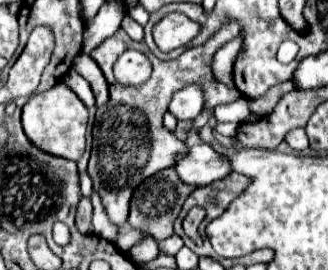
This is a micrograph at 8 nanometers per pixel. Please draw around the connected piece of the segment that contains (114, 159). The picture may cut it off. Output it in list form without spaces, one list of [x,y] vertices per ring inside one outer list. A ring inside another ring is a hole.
[[[229,22],[213,38],[209,38],[203,46],[189,48],[179,58],[163,62],[149,52],[145,42],[131,40],[127,36],[127,32],[123,28],[119,28],[113,36],[105,38],[91,52],[91,58],[99,64],[99,68],[103,70],[103,74],[109,82],[109,102],[105,106],[97,108],[95,126],[93,126],[93,148],[91,148],[91,160],[89,160],[87,172],[93,180],[93,190],[99,194],[101,204],[103,204],[109,220],[115,226],[127,224],[129,204],[131,204],[135,188],[149,176],[153,176],[165,168],[171,168],[173,156],[177,152],[185,152],[185,148],[187,148],[181,140],[177,140],[173,136],[173,132],[167,132],[163,128],[163,114],[167,112],[171,94],[189,84],[201,84],[204,91],[204,107],[211,112],[221,102],[233,102],[233,100],[241,98],[241,92],[237,92],[237,88],[229,88],[223,82],[217,82],[215,76],[211,76],[211,58],[213,58],[215,50],[219,46],[223,46],[225,42],[233,40],[237,34],[239,34],[239,24]],[[129,48],[135,48],[135,50],[143,52],[147,58],[151,58],[153,74],[151,74],[149,82],[145,82],[143,86],[125,88],[125,86],[119,86],[111,76],[113,62],[119,58],[119,54],[123,54]]]

